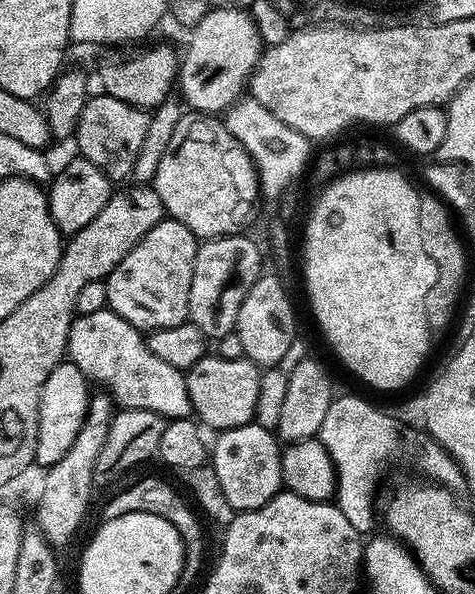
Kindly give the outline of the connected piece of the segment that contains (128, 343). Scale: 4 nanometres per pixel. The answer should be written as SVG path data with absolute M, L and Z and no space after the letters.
M104 309L86 315L78 314L69 330L67 359L83 372L86 379L98 379L114 404L122 408L147 409L164 415L169 421L188 419L193 415L185 372L155 357L146 336L119 317L119 313Z

